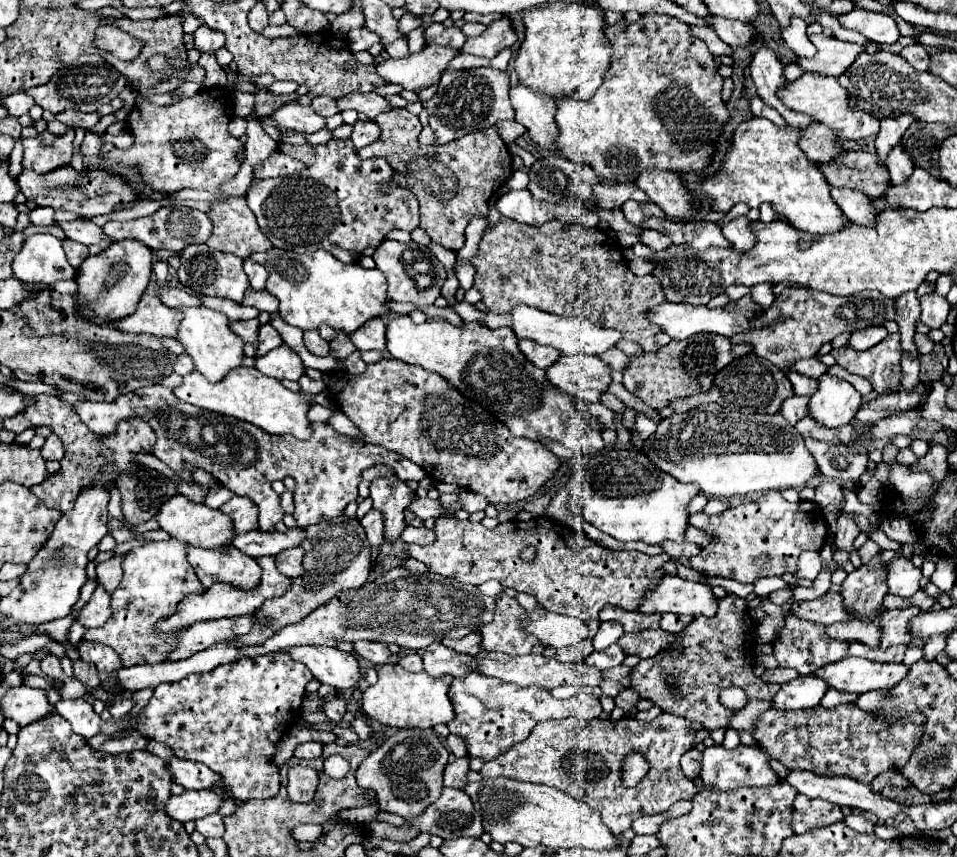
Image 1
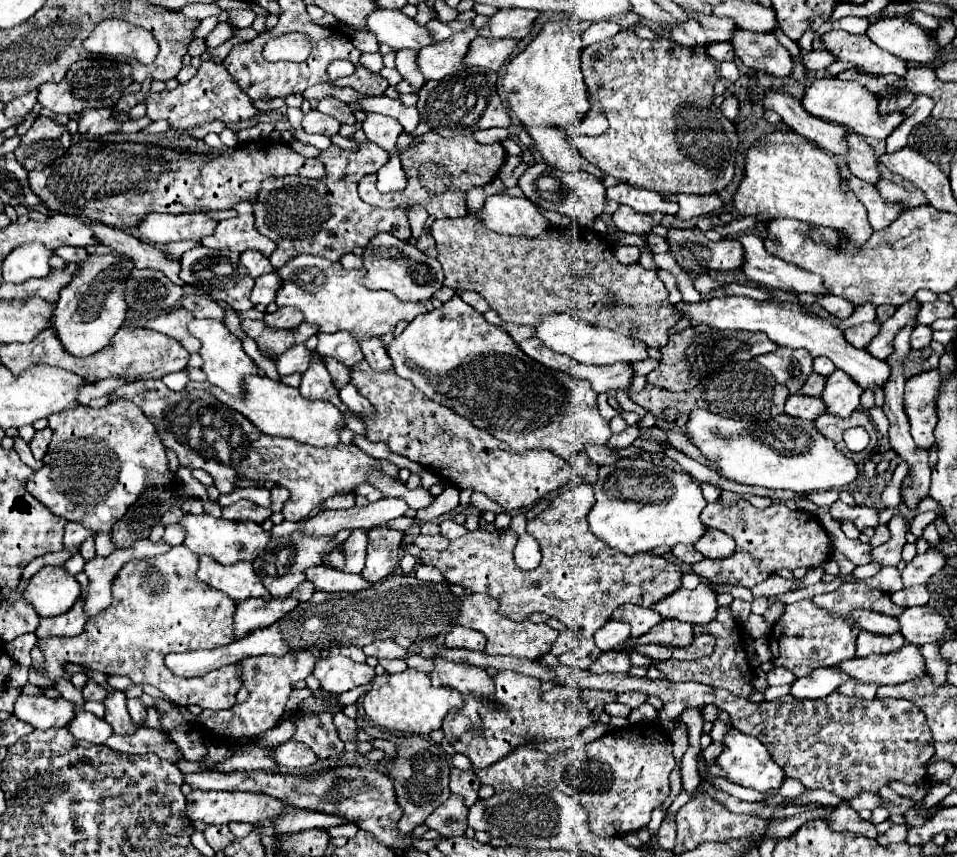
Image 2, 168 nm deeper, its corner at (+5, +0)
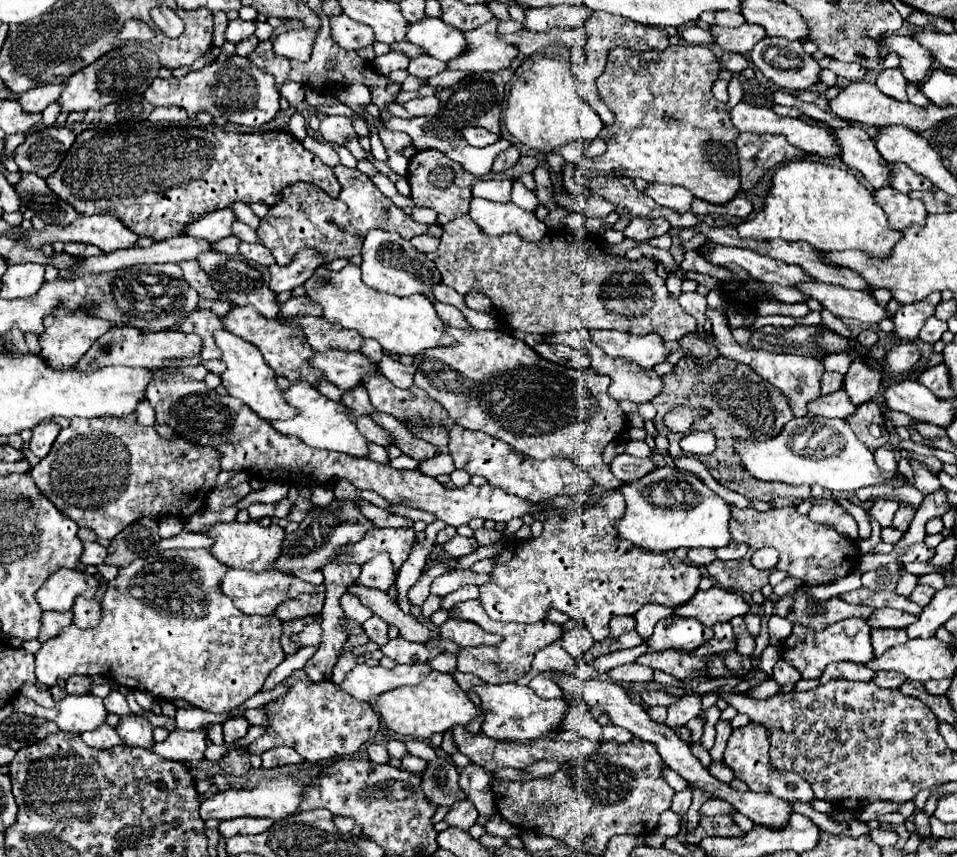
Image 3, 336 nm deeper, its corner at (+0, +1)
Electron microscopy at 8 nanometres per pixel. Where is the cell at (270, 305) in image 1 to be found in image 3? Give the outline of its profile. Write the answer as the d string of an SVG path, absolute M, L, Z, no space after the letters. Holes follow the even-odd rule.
M303 248L295 254L293 264L287 266L279 266L273 264L271 270L271 288L281 294L287 290L293 290L297 286L303 286L313 272L325 264L325 258L321 256L321 252L317 252L315 248Z

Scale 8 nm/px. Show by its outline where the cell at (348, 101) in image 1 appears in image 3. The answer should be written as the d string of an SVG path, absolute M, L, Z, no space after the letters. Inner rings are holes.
M429 96L429 98L415 98L409 100L407 104L403 104L413 116L435 116L441 108L441 102L437 100L437 96Z

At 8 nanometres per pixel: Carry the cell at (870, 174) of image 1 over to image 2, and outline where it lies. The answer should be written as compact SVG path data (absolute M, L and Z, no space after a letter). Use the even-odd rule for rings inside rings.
M878 163L878 171L880 171L880 181L874 187L878 189L878 193L886 203L898 203L902 205L902 209L928 203L926 197L920 193L920 189L912 189L908 181L904 181L902 177L894 177L882 163Z

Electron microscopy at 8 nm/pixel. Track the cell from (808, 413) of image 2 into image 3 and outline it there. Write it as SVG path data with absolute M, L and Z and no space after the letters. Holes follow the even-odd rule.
M837 390L833 394L817 398L813 404L809 404L809 412L823 418L849 418L857 406L849 400L845 390Z

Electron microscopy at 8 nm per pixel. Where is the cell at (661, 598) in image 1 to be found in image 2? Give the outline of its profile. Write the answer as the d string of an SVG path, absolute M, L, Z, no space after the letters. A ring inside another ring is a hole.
M700 583L694 591L680 587L676 593L656 601L652 605L664 619L678 619L688 623L710 623L716 617L716 593L708 583Z

